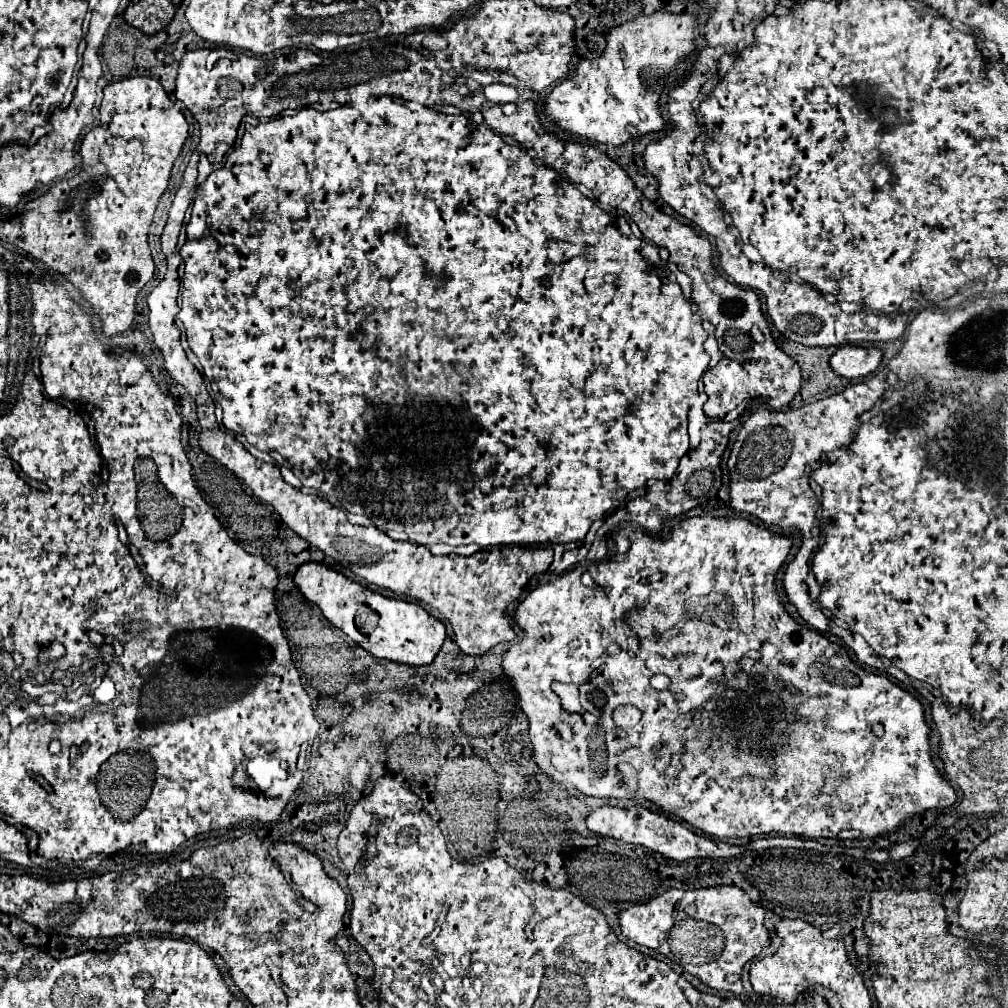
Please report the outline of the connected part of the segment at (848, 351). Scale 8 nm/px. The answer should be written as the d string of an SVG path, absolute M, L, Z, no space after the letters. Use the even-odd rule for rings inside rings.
M846 345L840 347L832 357L832 369L846 379L858 379L870 375L882 361L882 351L878 347L854 347Z

